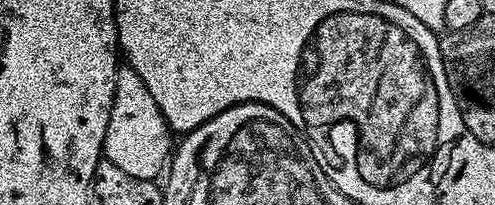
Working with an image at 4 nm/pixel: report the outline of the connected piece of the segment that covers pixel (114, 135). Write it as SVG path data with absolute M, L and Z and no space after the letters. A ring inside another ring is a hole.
M120 66L115 71L113 110L109 110L102 159L113 162L113 166L125 170L125 174L133 178L158 181L164 175L173 152L171 139L173 133L167 127L157 102L153 102L153 94L149 94L145 82L141 82L141 74L132 68Z

